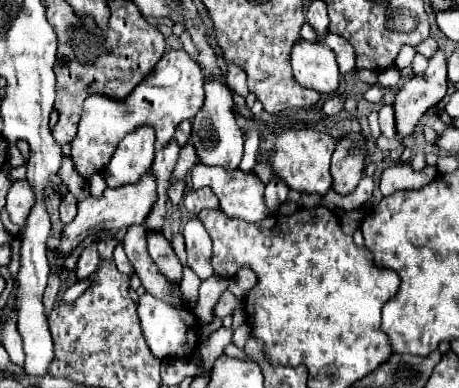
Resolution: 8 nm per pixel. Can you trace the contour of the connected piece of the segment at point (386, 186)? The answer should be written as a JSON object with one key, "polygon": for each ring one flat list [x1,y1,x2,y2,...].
{"polygon":[[394,164,382,172,380,192,390,196,398,190,422,188,436,178,436,166,426,166,424,170,412,170,410,164]]}

